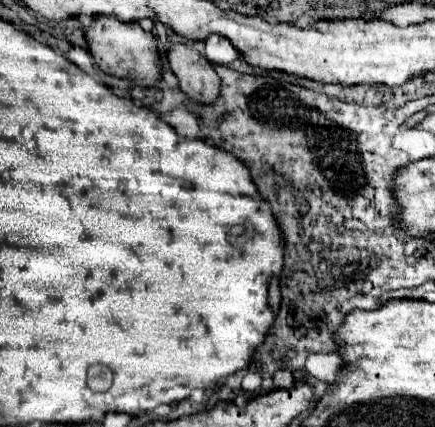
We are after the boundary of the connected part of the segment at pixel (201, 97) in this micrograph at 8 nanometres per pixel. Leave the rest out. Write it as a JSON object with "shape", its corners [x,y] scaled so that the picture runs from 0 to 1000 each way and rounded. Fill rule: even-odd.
{"shape":[[[393,103],[389,150],[411,187],[411,206],[448,239],[490,244],[503,225],[508,187],[490,155],[439,103]]]}

